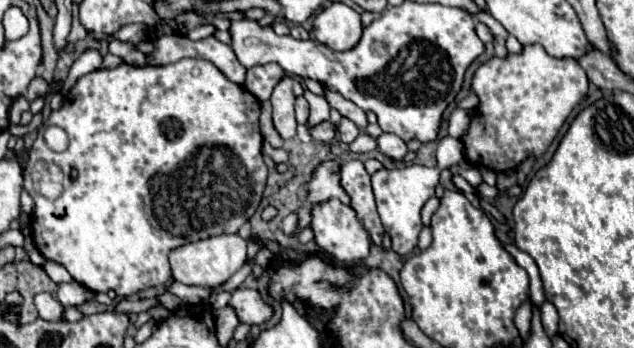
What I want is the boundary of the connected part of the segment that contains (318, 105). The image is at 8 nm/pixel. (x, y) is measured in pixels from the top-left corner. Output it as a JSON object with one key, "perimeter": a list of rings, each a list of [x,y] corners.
{"perimeter":[[[304,92],[304,98],[308,100],[308,104],[310,104],[310,118],[308,118],[308,128],[312,128],[312,126],[316,126],[316,124],[320,124],[322,120],[328,120],[328,114],[330,114],[330,106],[328,106],[328,102],[326,102],[326,98],[324,96],[316,96],[316,94],[312,94],[312,92]]]}

